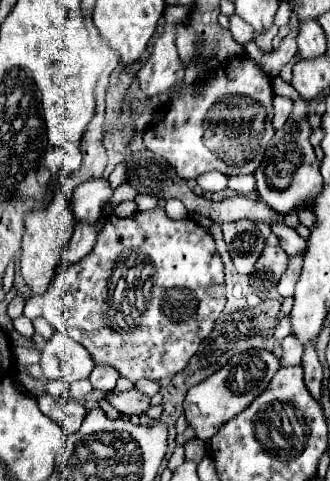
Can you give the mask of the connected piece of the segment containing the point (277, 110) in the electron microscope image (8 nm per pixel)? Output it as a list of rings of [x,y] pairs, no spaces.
[[[274,95],[274,119],[272,119],[272,125],[276,129],[280,129],[282,125],[286,125],[290,111],[292,111],[292,101],[288,97]]]

